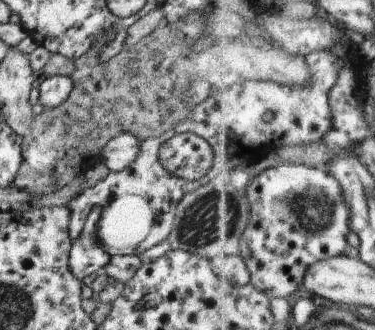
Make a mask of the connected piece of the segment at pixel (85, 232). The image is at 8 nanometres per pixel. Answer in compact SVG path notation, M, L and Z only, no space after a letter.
M92 207L84 220L82 231L71 242L67 255L67 264L77 280L99 273L108 263L109 256L97 242L97 223L100 207Z

